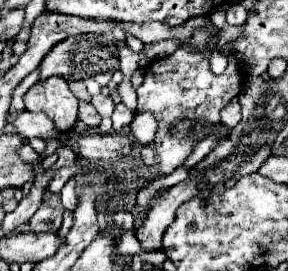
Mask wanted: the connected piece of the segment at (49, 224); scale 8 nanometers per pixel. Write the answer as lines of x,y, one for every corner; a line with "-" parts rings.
46,192
42,206
38,208
38,212
30,218
30,228
32,232
58,232
62,226
62,202
60,202
60,194
52,194

